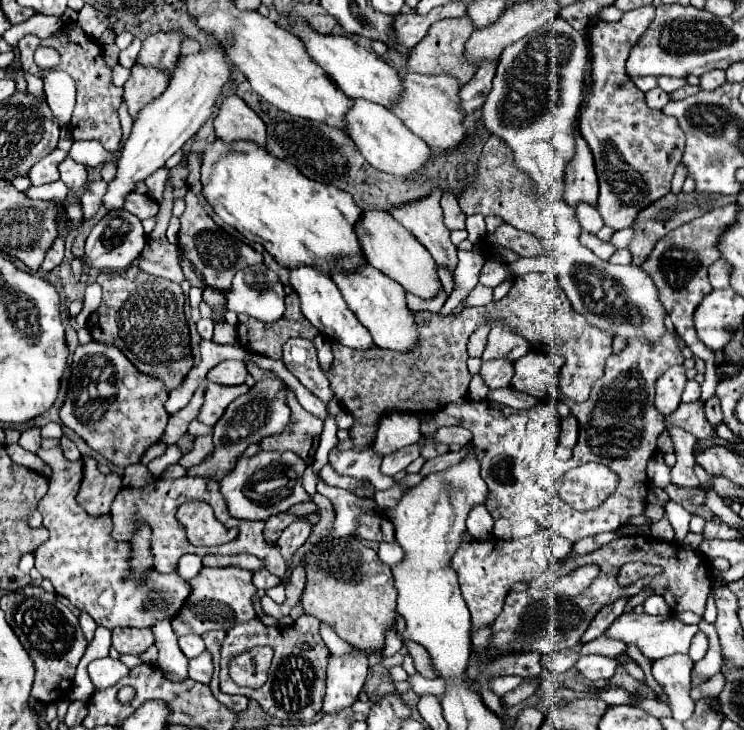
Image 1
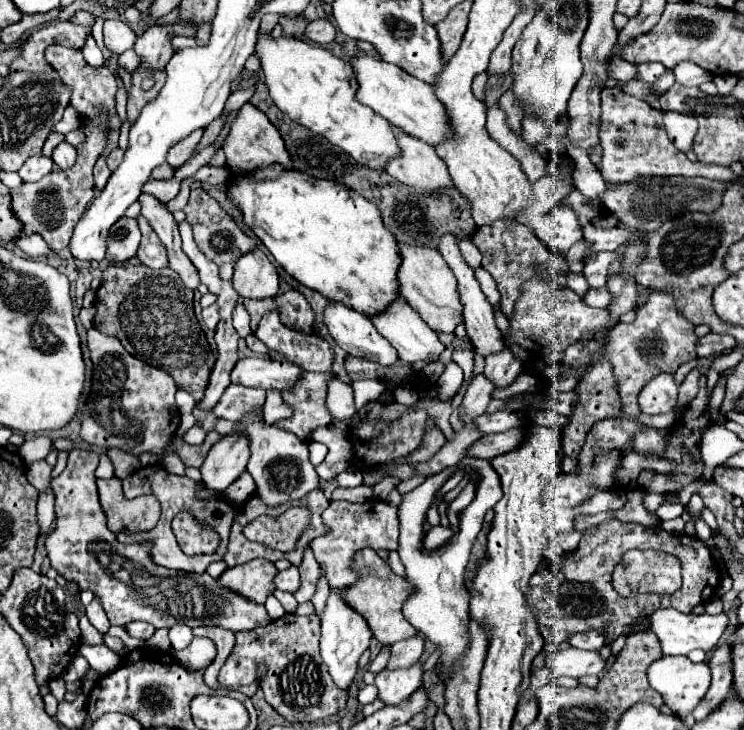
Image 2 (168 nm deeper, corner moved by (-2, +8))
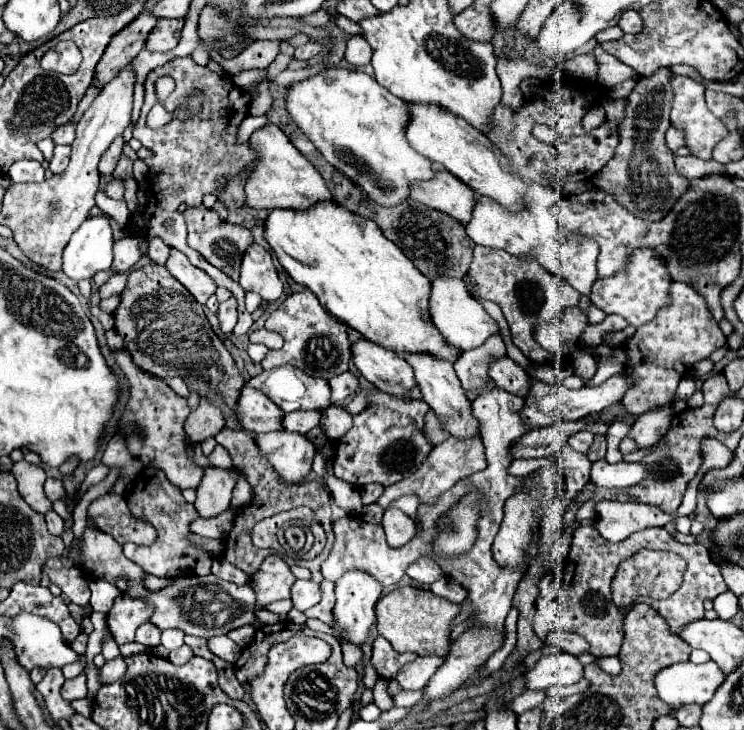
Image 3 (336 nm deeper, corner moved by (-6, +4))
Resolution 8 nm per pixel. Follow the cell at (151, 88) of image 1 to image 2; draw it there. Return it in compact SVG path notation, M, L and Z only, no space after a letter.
M175 22L175 24L167 24L167 26L161 26L161 24L155 24L151 28L147 28L145 32L141 32L137 36L137 42L133 46L133 50L137 52L137 56L141 56L141 66L137 70L145 70L149 68L151 72L155 70L163 70L165 64L171 60L173 56L173 48L169 44L169 38L175 36L175 34L181 34L181 36L195 36L195 30L197 26L193 24L183 24L183 22Z

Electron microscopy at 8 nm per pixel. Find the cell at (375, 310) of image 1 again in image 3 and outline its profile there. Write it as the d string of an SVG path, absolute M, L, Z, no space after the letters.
M409 354L409 356L405 356L405 360L415 370L415 378L417 378L419 390L423 394L423 400L429 404L429 408L435 412L435 416L441 420L441 428L459 440L477 438L481 434L481 422L471 412L471 402L467 400L465 392L459 384L459 378L455 376L453 364L431 358L431 356L417 356L417 354Z

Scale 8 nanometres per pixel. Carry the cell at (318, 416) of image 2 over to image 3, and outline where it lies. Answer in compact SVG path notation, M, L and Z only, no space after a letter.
M343 372L341 376L333 376L329 380L331 384L331 392L333 392L333 404L343 402L345 398L349 398L351 394L355 394L359 390L359 378L353 372Z

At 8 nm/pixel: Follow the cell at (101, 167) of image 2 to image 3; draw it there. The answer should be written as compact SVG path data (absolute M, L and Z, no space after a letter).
M117 136L101 156L101 162L99 162L99 174L101 176L111 178L111 174L117 166L117 160L121 156L121 150L123 150L123 136Z

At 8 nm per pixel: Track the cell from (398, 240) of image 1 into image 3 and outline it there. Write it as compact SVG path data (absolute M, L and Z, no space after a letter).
M439 278L439 280L433 280L431 286L433 286L433 290L431 290L433 324L439 328L441 336L445 336L445 340L449 344L453 344L461 350L471 350L471 348L483 346L489 336L499 334L497 322L485 312L485 308L473 296L469 296L463 280Z

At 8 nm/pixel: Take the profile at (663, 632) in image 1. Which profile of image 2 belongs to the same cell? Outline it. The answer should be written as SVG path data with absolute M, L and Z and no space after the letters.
M657 608L651 616L651 630L655 632L655 636L661 642L663 654L689 654L695 648L701 648L705 652L709 652L717 640L721 638L723 630L727 628L727 616L719 614L719 616L709 616L709 614L681 614L673 608Z

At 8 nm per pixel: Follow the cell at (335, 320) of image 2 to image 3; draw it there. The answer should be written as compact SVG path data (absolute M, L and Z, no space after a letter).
M361 338L353 344L353 360L361 376L377 386L377 390L395 398L411 400L409 388L415 388L417 380L413 376L413 368L403 356Z

